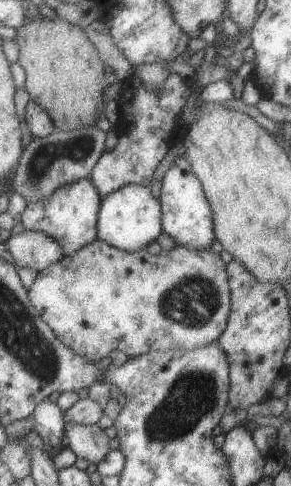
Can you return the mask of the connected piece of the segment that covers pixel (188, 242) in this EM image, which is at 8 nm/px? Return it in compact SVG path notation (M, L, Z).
M184 155L173 159L161 179L161 194L158 201L161 211L162 232L175 242L191 250L210 248L214 234L212 231L212 212L205 198L202 186L193 174L188 160Z

